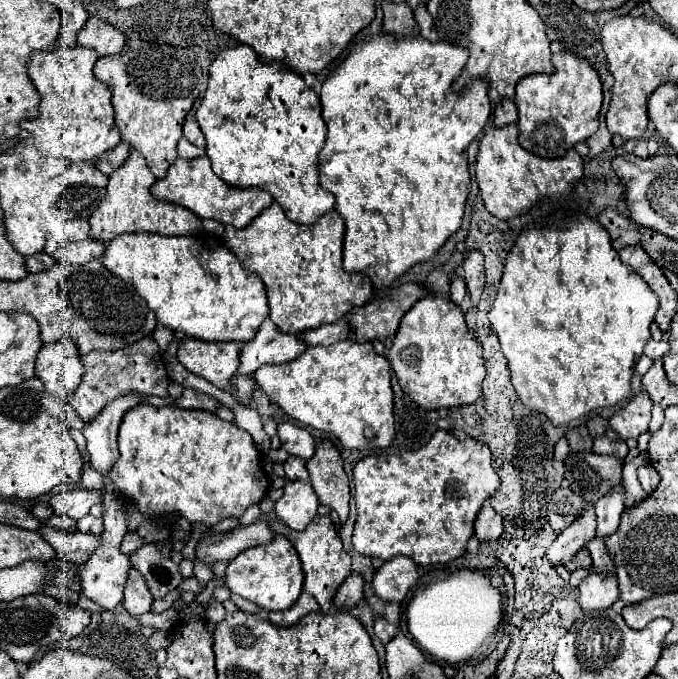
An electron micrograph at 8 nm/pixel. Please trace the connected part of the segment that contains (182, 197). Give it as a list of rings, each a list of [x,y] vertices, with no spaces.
[[[207,155],[197,157],[197,159],[177,159],[169,167],[167,175],[153,183],[151,193],[161,201],[177,203],[181,207],[191,209],[201,219],[215,219],[233,227],[247,227],[263,209],[267,209],[267,205],[273,203],[271,193],[263,189],[257,189],[257,187],[241,189],[241,187],[231,187],[229,183],[221,181],[213,173],[211,161]]]

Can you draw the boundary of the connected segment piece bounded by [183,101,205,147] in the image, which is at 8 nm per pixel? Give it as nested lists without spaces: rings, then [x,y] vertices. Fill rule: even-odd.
[[[197,101],[197,103],[193,105],[193,109],[187,113],[187,119],[185,119],[185,123],[183,123],[183,133],[185,133],[185,139],[191,141],[193,145],[205,147],[205,137],[203,137],[199,125],[197,125],[197,121],[195,121],[195,109],[197,109],[197,105],[199,105],[199,101]]]

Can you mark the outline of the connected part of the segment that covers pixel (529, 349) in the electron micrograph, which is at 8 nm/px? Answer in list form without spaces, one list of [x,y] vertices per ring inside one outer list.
[[[573,215],[573,217],[559,219],[559,221],[549,221],[543,227],[541,225],[527,225],[519,233],[519,237],[515,239],[515,243],[513,243],[513,247],[511,247],[507,259],[505,259],[505,271],[503,271],[503,277],[501,277],[501,283],[499,283],[499,291],[497,291],[497,297],[495,297],[487,317],[491,321],[493,331],[499,337],[501,351],[507,357],[507,363],[509,363],[511,383],[513,383],[519,399],[523,401],[523,405],[533,409],[533,411],[545,413],[551,419],[553,425],[565,425],[565,423],[571,423],[571,421],[591,413],[593,409],[611,407],[611,405],[617,405],[617,403],[627,401],[631,397],[629,381],[631,381],[631,375],[633,375],[633,365],[643,355],[643,347],[651,337],[649,325],[653,323],[657,309],[659,309],[659,301],[657,301],[655,293],[649,289],[649,285],[643,281],[641,275],[637,275],[629,265],[621,263],[619,253],[611,245],[611,237],[609,237],[607,229],[597,219],[591,219],[587,215],[581,215],[581,217]]]

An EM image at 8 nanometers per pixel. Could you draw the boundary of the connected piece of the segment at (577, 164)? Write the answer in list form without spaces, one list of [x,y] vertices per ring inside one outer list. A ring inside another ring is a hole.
[[[519,125],[515,135],[517,135],[517,141],[509,143],[505,139],[505,133],[491,129],[479,139],[479,153],[475,163],[477,183],[479,183],[485,209],[497,219],[509,219],[509,217],[521,215],[529,207],[533,207],[541,197],[567,195],[571,187],[583,175],[581,155],[574,149],[571,149],[564,157],[542,158],[535,153],[529,153],[527,149],[519,145]]]

